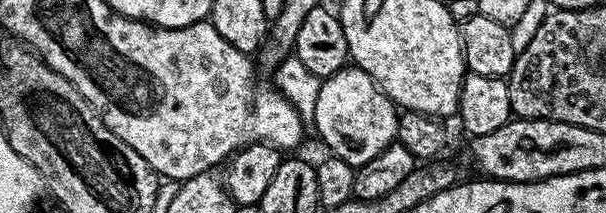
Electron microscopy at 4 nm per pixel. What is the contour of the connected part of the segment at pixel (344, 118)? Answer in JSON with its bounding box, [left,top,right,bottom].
[314,65,398,168]

